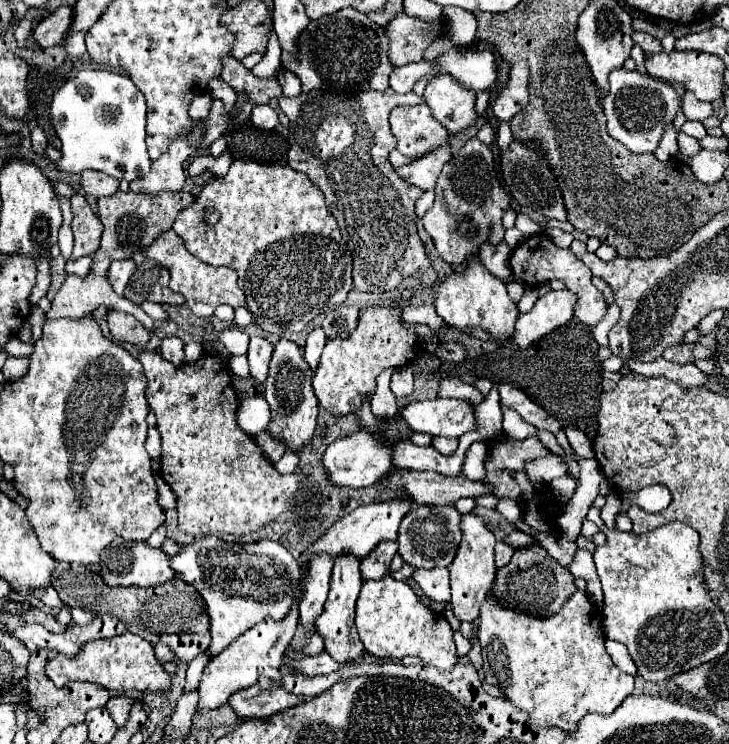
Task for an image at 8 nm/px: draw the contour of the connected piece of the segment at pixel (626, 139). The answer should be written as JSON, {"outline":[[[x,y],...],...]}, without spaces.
{"outline":[[[619,68],[609,74],[609,94],[603,100],[603,110],[607,118],[609,136],[621,142],[633,154],[655,152],[661,134],[669,122],[673,122],[675,112],[679,108],[679,98],[675,90],[663,82],[655,82],[637,74],[637,70],[629,72]]]}

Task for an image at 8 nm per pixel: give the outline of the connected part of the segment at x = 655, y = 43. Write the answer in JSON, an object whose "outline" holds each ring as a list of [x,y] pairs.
{"outline":[[[635,32],[633,34],[633,42],[639,44],[643,48],[643,52],[659,52],[659,48],[661,48],[659,40],[649,36],[649,34],[645,34],[645,32]]]}

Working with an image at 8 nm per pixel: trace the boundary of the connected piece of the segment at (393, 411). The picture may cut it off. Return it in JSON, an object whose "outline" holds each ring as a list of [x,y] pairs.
{"outline":[[[385,368],[385,372],[381,372],[377,376],[377,390],[371,396],[371,410],[377,418],[395,418],[397,416],[397,398],[389,388],[391,376],[393,376],[395,368]]]}

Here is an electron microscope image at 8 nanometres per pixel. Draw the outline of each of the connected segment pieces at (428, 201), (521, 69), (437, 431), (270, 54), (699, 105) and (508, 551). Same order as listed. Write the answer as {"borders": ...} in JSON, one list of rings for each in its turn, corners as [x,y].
{"borders":[[[[429,190],[429,192],[425,192],[419,200],[417,200],[417,216],[419,216],[419,220],[421,220],[421,216],[427,212],[427,208],[433,204],[433,200],[435,200],[435,192],[433,190]]],[[[525,60],[517,62],[511,68],[511,78],[507,84],[507,90],[501,90],[501,94],[493,102],[493,114],[499,120],[511,120],[525,104],[529,102],[529,66]]],[[[437,396],[431,400],[411,402],[401,410],[401,418],[413,428],[413,432],[447,438],[459,438],[477,426],[473,404],[461,398]]],[[[273,36],[269,42],[271,44],[269,44],[263,60],[251,68],[253,76],[257,76],[257,78],[271,78],[271,76],[277,76],[281,70],[281,60],[279,60],[281,46],[277,42],[277,36]]],[[[685,92],[683,96],[683,112],[687,120],[705,120],[707,116],[713,114],[711,102],[701,102],[693,96],[693,92]]],[[[499,540],[499,542],[495,545],[495,564],[496,566],[505,566],[507,564],[507,558],[511,558],[513,556],[513,546],[509,546],[509,544],[505,544],[503,540]]]]}

